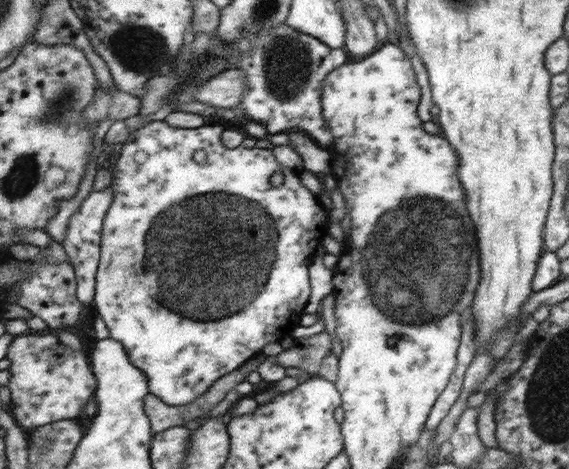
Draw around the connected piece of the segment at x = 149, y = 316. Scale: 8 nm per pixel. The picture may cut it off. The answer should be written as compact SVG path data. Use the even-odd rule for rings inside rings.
M151 121L144 127L133 131L127 140L122 143L121 156L112 169L112 180L109 188L113 188L113 203L107 209L107 216L104 220L101 233L101 247L99 265L95 275L94 303L99 317L105 321L109 328L110 338L119 341L125 347L131 365L141 369L148 377L147 387L149 394L158 397L167 405L187 405L193 403L203 395L220 377L231 373L240 365L245 364L253 356L261 353L265 345L279 343L286 334L299 325L299 318L304 313L305 305L311 295L309 266L315 256L317 248L322 245L323 238L329 236L328 217L329 211L325 209L318 197L312 195L311 191L305 188L299 174L301 170L283 168L273 152L269 148L245 148L239 146L229 149L223 145L221 134L224 128L219 125L204 125L197 128L176 128L165 121ZM202 149L207 154L207 159L202 162L194 160L195 151ZM281 171L284 181L281 185L271 184L271 175ZM167 307L179 309L179 313L187 311L185 319Z

